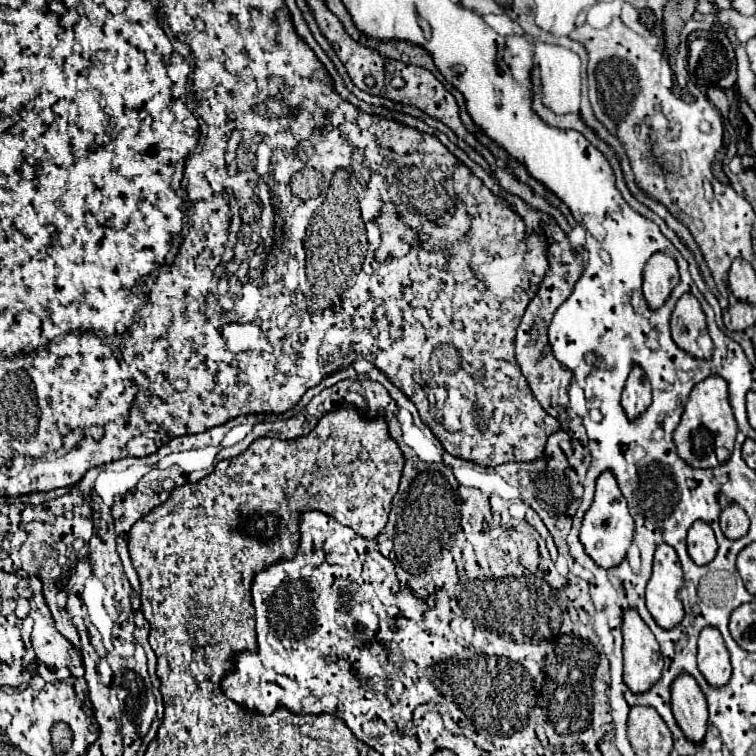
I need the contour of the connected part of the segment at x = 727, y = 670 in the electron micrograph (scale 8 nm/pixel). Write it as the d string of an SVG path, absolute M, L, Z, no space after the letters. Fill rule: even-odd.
M705 627L699 633L699 655L697 663L705 679L713 687L723 687L727 679L731 679L731 663L729 651L717 627Z

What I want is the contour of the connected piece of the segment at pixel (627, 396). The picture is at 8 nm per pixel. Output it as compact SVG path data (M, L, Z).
M639 365L631 367L621 403L629 419L639 417L651 405L651 383Z

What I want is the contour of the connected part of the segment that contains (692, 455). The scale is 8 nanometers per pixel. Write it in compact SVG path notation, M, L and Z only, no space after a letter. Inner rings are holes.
M711 375L703 381L699 381L685 405L683 417L679 427L675 429L675 445L681 459L691 463L693 467L717 467L719 461L715 457L715 439L735 439L737 435L737 421L729 403L729 391L727 381L719 375Z

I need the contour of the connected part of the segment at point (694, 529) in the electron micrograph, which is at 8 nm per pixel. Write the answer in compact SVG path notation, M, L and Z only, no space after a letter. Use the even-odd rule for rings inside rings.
M695 521L687 533L687 549L695 563L707 565L717 553L717 541L713 529L705 521Z

